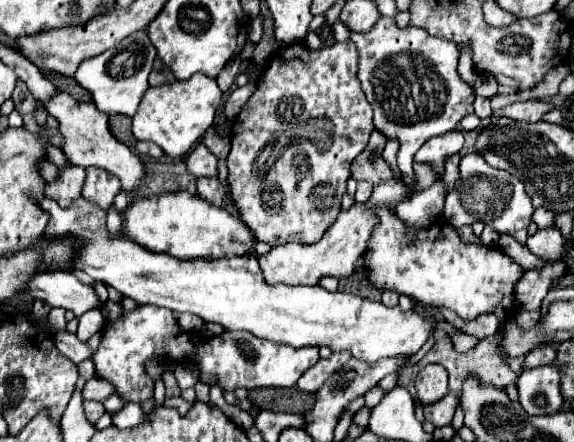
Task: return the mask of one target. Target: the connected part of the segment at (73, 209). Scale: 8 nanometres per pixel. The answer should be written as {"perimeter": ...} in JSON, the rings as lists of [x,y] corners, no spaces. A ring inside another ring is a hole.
{"perimeter":[[[46,196],[36,198],[38,206],[48,212],[50,220],[46,224],[46,238],[66,238],[76,236],[82,238],[84,244],[78,246],[78,252],[74,252],[72,268],[84,270],[98,282],[104,282],[106,286],[112,286],[126,298],[136,300],[138,304],[154,304],[170,308],[172,312],[190,312],[194,316],[200,316],[206,324],[220,324],[224,330],[246,330],[262,340],[282,342],[290,344],[294,348],[302,346],[330,346],[332,352],[340,352],[348,348],[354,358],[376,362],[378,358],[394,358],[394,356],[412,356],[416,354],[426,340],[434,334],[434,326],[430,320],[426,320],[422,314],[412,310],[402,310],[400,306],[388,308],[382,302],[366,300],[356,294],[342,294],[342,292],[328,292],[320,286],[268,286],[264,282],[262,270],[258,266],[258,260],[252,254],[246,254],[244,258],[224,258],[214,262],[186,262],[178,260],[168,254],[150,252],[148,248],[142,248],[142,244],[130,240],[124,234],[112,236],[106,228],[106,210],[98,208],[98,204],[90,204],[86,198],[78,198],[70,208],[60,208],[56,200],[50,200]]]}

